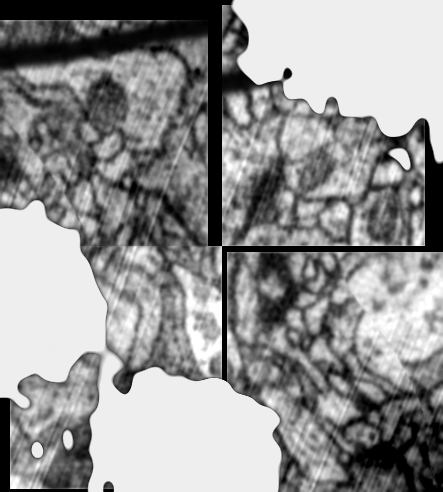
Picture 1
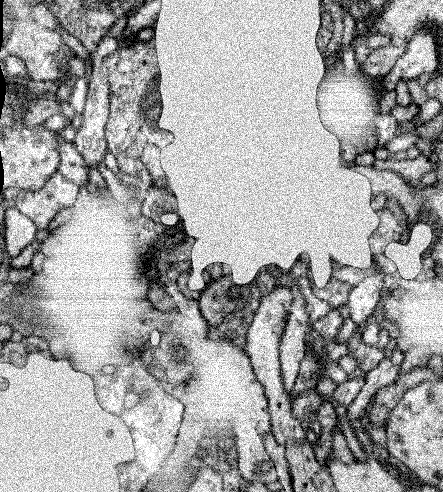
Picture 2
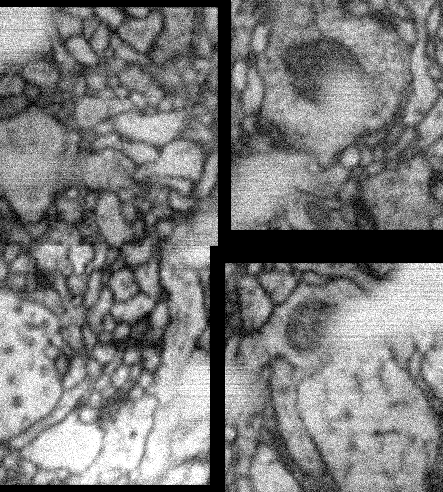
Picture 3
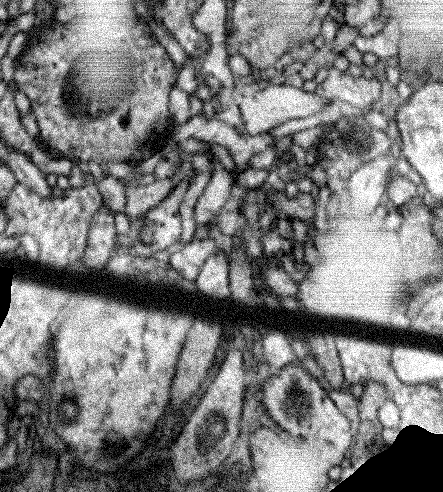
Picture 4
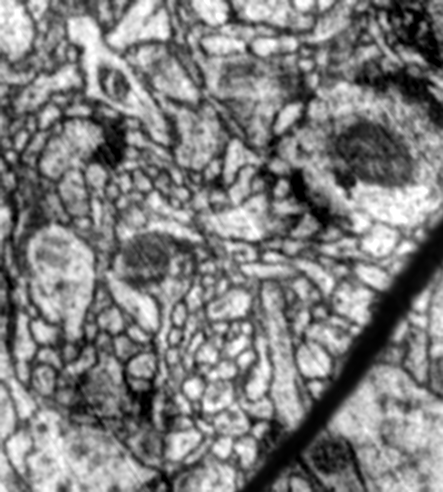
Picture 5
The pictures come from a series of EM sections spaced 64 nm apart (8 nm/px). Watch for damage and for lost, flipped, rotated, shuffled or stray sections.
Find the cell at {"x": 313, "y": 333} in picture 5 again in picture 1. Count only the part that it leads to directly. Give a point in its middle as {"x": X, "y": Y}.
{"x": 336, "y": 218}

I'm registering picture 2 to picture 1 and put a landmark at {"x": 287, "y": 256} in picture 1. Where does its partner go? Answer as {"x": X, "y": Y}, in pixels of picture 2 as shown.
{"x": 332, "y": 330}

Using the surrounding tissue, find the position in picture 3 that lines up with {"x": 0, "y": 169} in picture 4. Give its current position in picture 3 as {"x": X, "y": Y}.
{"x": 437, "y": 144}

